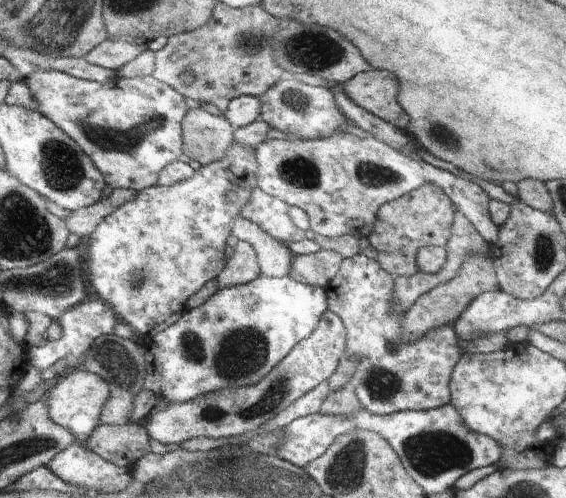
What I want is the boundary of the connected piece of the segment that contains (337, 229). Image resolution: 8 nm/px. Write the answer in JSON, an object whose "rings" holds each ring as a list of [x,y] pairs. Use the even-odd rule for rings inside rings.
{"rings":[[[342,133],[306,141],[275,138],[261,142],[254,149],[254,157],[258,165],[257,187],[290,206],[303,209],[310,219],[309,229],[321,236],[368,238],[374,231],[377,211],[382,204],[423,185],[435,185],[444,191],[457,211],[470,220],[484,241],[490,244],[498,239],[500,228],[490,219],[490,199],[477,183],[423,160],[410,159],[374,137],[360,139],[354,134]]]}

